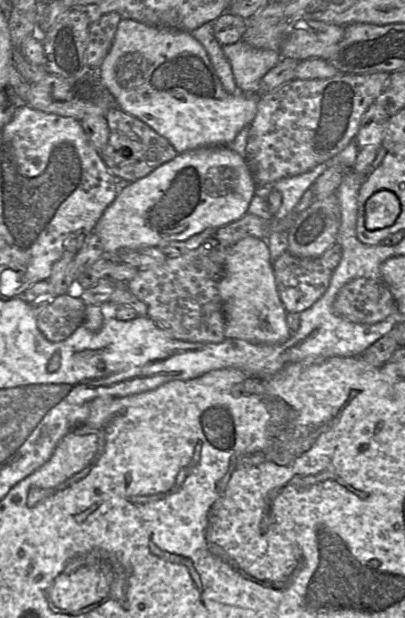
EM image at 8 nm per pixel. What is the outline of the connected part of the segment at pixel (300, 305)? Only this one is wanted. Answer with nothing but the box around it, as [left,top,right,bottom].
[272,251,332,312]

